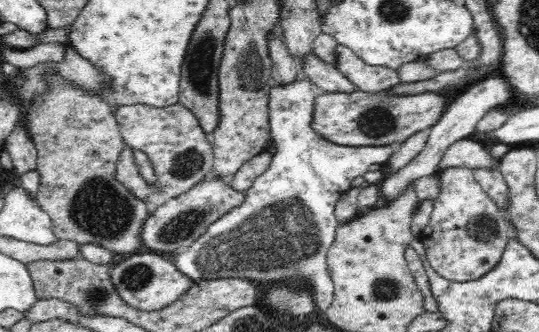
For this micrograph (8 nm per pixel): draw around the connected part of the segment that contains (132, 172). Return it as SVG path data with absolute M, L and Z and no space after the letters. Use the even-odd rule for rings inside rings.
M126 146L116 162L116 180L122 182L135 197L146 200L153 191L152 186L140 175L135 162L134 149Z

